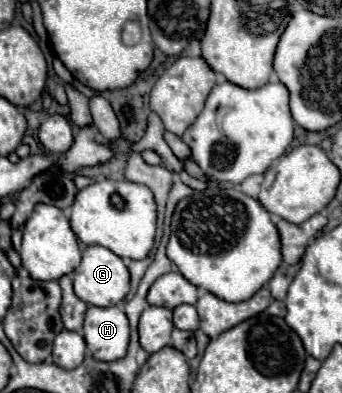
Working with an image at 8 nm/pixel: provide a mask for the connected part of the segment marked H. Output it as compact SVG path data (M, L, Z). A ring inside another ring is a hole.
M90 305L84 321L84 339L98 361L116 361L126 355L130 341L130 325L126 313L112 307Z

